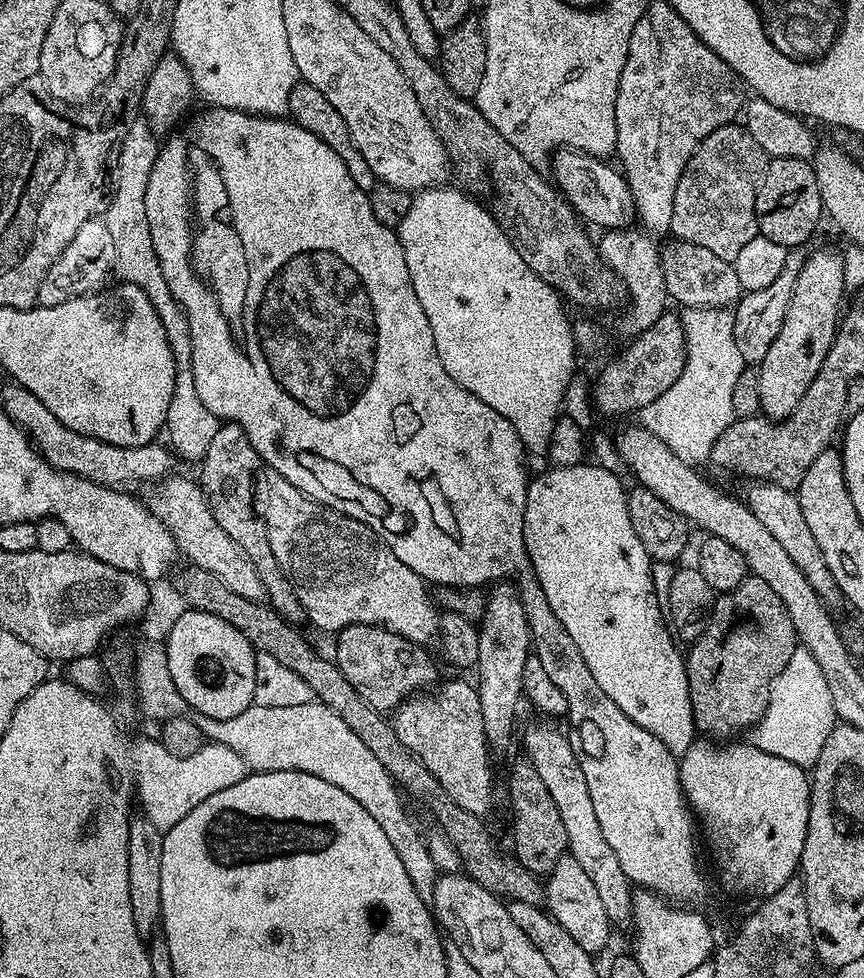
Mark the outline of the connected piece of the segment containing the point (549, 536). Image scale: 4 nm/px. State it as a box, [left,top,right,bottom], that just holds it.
[524,462,698,757]

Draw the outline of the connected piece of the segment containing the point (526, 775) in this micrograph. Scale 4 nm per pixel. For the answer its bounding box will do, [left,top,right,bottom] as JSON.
[508,758,568,874]

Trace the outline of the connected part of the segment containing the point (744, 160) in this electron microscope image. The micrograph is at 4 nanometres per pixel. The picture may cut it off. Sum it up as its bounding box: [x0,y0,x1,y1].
[670,122,770,262]

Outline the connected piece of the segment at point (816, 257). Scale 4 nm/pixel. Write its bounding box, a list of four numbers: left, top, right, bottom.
[758,248,845,420]

